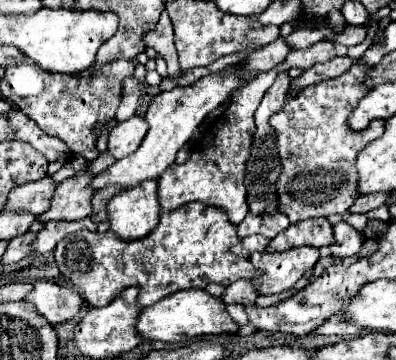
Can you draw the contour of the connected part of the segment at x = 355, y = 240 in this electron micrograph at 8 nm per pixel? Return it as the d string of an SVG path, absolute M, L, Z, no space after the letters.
M338 222L334 226L334 236L336 236L336 242L330 246L334 256L346 258L346 256L358 256L360 254L362 244L364 244L364 236L356 228L352 228L346 222Z

